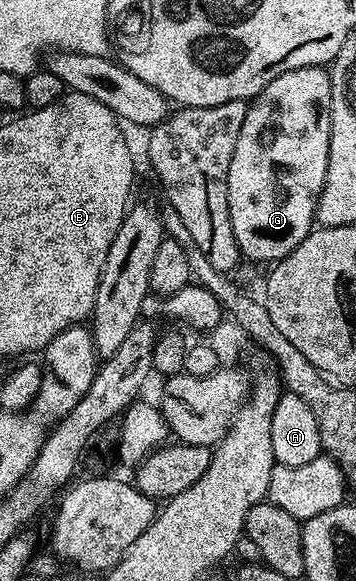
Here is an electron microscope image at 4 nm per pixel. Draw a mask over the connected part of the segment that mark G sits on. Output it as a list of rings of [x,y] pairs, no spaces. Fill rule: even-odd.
[[[316,65],[315,67],[299,67],[295,71],[287,71],[275,79],[271,79],[271,83],[267,83],[267,87],[263,87],[263,91],[248,102],[249,110],[243,119],[243,127],[239,131],[239,139],[235,143],[235,155],[231,155],[231,167],[227,175],[227,199],[231,211],[231,231],[235,231],[235,241],[239,243],[242,258],[246,262],[248,260],[269,261],[268,263],[281,261],[287,255],[291,255],[291,251],[295,251],[295,247],[299,247],[299,243],[303,243],[303,239],[307,239],[307,235],[313,232],[317,215],[317,201],[321,197],[323,183],[327,175],[329,116],[331,115],[330,95],[329,73],[322,66]]]

